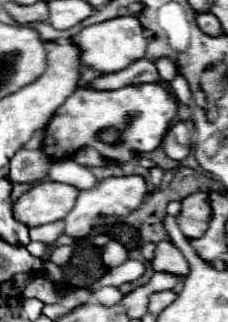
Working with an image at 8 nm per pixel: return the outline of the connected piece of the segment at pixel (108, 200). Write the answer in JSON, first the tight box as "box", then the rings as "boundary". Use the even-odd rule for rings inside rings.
{"box":[67,175,149,239],"boundary":[[[139,175],[109,177],[109,179],[99,181],[93,189],[79,191],[77,203],[67,215],[67,235],[73,239],[87,237],[99,217],[103,217],[103,215],[129,215],[147,199],[147,195],[149,195],[149,185]]]}

